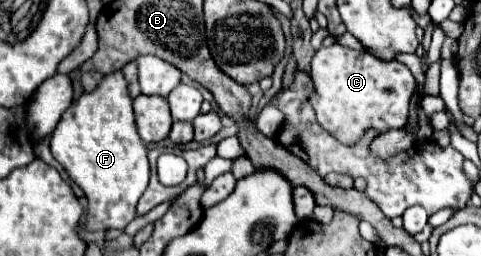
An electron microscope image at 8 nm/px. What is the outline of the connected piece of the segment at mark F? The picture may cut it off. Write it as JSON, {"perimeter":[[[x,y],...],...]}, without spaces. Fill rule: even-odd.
{"perimeter":[[[121,71],[105,75],[95,91],[83,93],[71,103],[51,135],[51,151],[85,191],[89,201],[87,227],[91,231],[125,229],[137,217],[135,205],[149,183],[149,159],[133,121],[133,99]]]}

